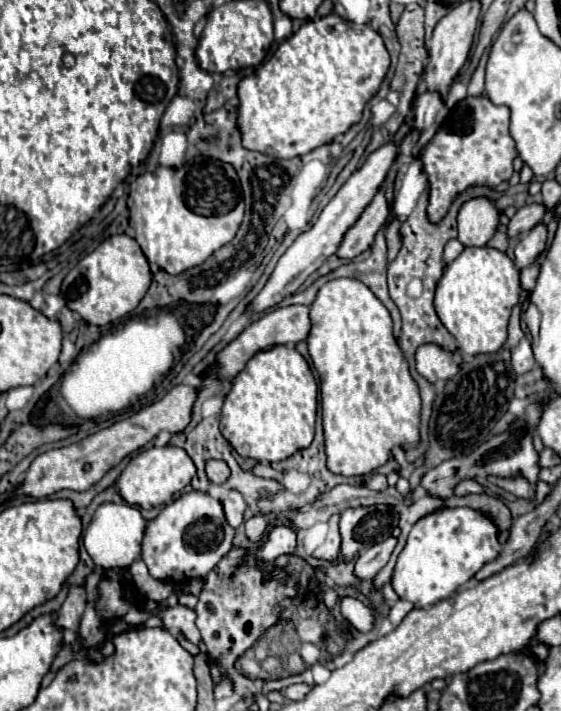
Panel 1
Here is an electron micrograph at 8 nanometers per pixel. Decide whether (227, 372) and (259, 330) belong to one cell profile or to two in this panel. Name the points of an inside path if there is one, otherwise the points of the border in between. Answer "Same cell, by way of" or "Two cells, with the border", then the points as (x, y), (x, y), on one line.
Same cell, by way of (241, 359), (247, 334)

